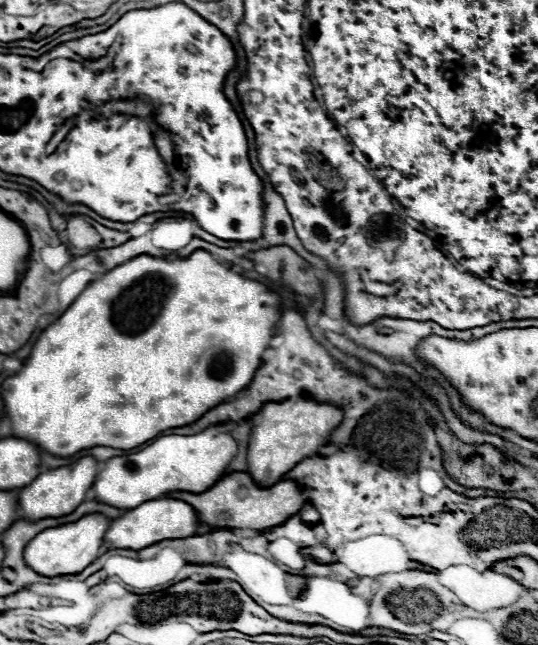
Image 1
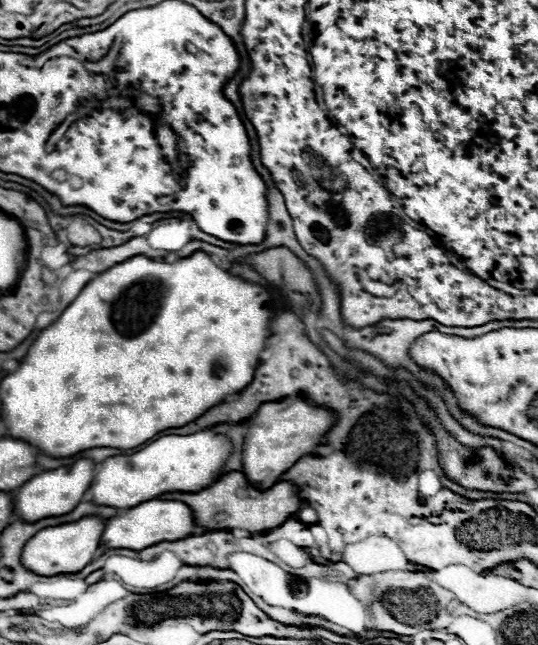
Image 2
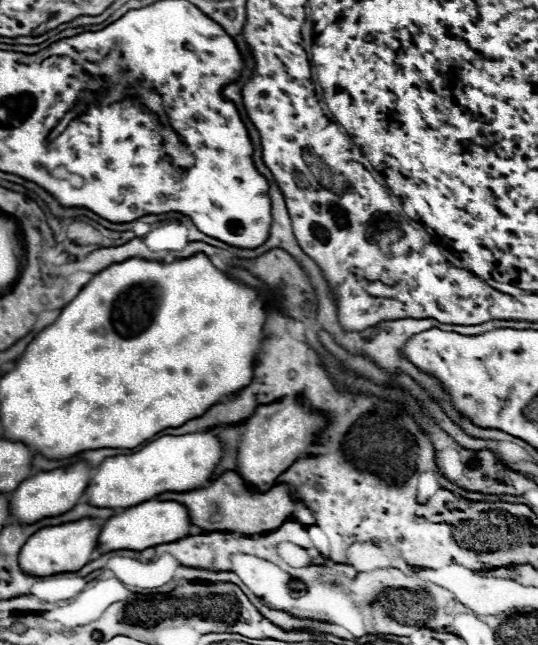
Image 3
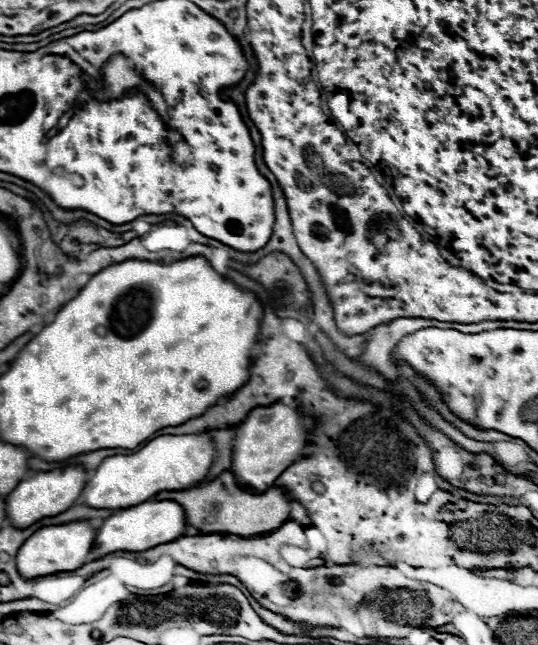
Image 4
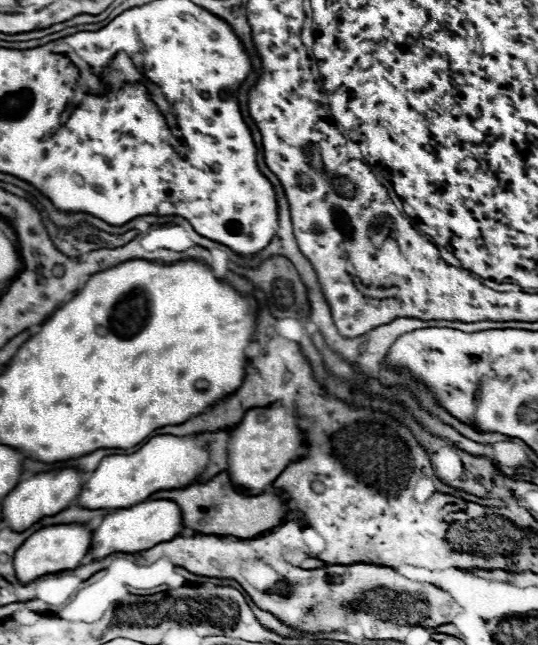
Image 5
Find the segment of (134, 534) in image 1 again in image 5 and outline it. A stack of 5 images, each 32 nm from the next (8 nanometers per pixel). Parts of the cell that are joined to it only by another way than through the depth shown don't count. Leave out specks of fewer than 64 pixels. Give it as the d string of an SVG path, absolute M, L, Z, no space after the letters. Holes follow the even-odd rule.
M146 500L130 508L118 508L104 516L102 524L94 530L92 544L90 544L90 556L92 560L102 560L108 554L114 552L140 552L148 550L160 542L170 542L180 532L184 530L182 526L182 512L178 504L170 500Z

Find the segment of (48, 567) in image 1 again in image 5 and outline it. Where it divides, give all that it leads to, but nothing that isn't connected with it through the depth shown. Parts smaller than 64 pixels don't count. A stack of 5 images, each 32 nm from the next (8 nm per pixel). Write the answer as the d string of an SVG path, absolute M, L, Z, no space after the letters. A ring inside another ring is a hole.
M58 524L58 526L40 528L16 550L14 570L18 580L32 582L44 574L78 568L82 558L88 554L90 540L92 540L92 530L88 524Z

